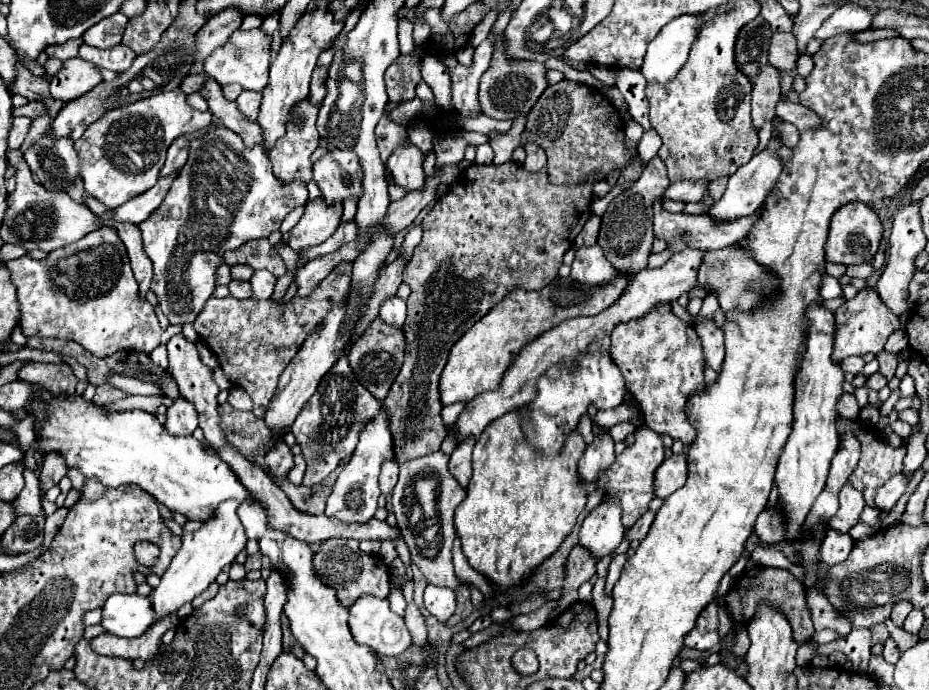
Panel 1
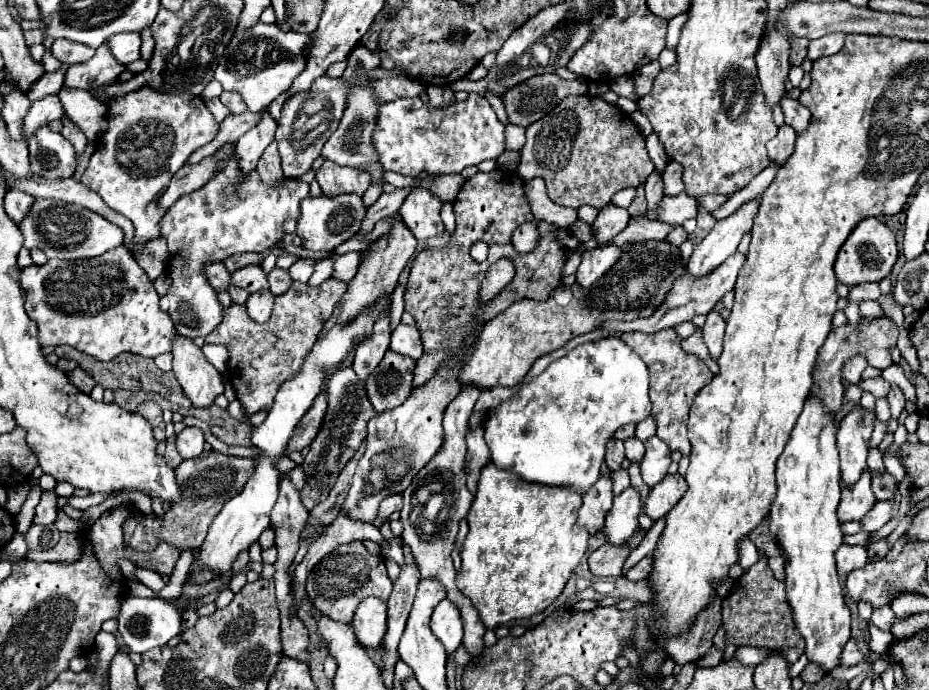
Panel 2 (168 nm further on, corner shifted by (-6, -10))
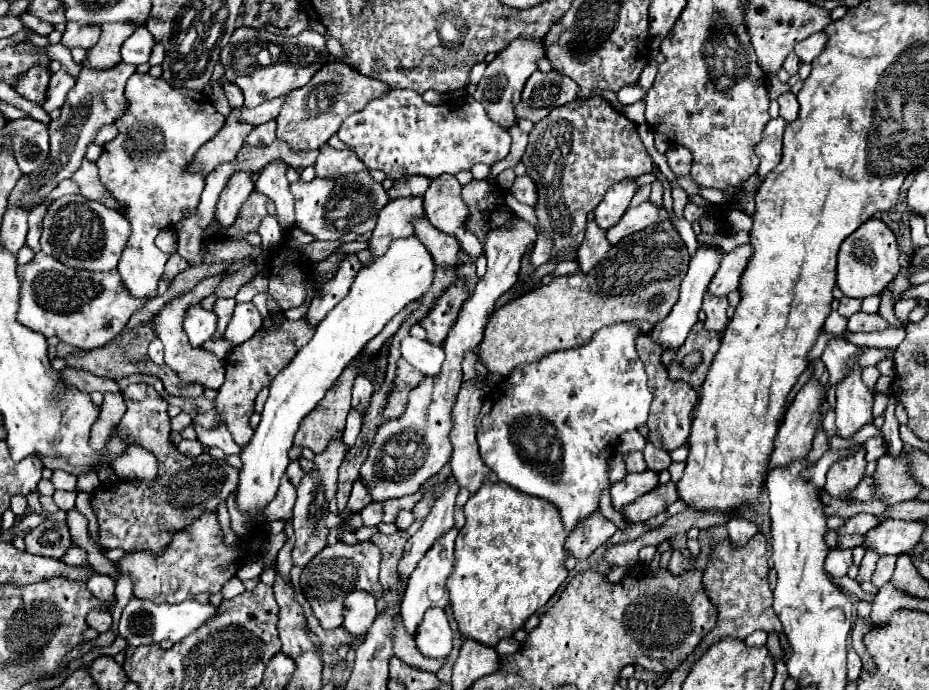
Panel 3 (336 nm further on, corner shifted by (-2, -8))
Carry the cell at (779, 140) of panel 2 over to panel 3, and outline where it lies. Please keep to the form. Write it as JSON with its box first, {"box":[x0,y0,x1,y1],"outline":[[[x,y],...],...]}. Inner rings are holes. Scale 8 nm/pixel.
{"box":[756,118,786,180],"outline":[[[774,118],[766,124],[764,132],[762,132],[762,140],[756,146],[756,154],[760,158],[760,180],[764,180],[764,176],[780,162],[782,158],[782,134],[786,128],[786,120],[784,118]]]}

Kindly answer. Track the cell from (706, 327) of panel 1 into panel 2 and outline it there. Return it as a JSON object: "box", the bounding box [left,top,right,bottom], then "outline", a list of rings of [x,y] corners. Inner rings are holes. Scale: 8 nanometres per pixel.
{"box":[702,312,724,360],"outline":[[[710,312],[706,316],[706,324],[702,326],[702,332],[704,332],[704,342],[708,346],[708,352],[710,352],[710,358],[712,360],[718,360],[720,354],[722,354],[722,342],[724,342],[724,318],[718,314],[718,312]]]}

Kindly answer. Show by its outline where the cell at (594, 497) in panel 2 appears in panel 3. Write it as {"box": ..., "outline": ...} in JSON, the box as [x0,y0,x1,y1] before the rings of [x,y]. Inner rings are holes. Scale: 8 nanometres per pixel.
{"box":[566,512,616,560],"outline":[[[594,512],[594,516],[578,524],[578,528],[568,536],[566,550],[576,560],[586,560],[596,548],[604,546],[614,532],[616,526],[610,520],[606,520],[600,512]]]}

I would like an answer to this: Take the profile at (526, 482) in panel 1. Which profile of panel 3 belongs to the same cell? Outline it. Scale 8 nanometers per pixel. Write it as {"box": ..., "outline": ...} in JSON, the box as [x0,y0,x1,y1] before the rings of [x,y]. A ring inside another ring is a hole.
{"box":[448,484,568,646],"outline":[[[484,484],[464,506],[466,524],[456,538],[454,550],[454,570],[448,576],[450,604],[454,610],[454,620],[462,638],[476,640],[486,646],[496,646],[502,638],[512,638],[524,622],[538,612],[566,580],[568,570],[564,568],[564,558],[568,552],[564,548],[566,534],[562,530],[562,520],[558,510],[534,496],[526,496],[508,484]]]}

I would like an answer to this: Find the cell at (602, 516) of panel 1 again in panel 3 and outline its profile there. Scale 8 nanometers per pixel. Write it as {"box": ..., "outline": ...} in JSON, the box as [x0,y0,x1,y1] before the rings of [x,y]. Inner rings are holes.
{"box":[612,470,658,510],"outline":[[[646,470],[642,474],[626,474],[624,480],[612,484],[612,504],[616,510],[620,510],[624,504],[634,502],[638,496],[654,490],[658,486],[658,474],[652,470]]]}

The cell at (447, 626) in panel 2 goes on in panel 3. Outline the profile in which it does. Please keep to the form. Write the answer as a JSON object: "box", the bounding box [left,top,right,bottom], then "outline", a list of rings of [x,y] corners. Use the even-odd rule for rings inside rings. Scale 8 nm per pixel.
{"box":[416,608,452,658],"outline":[[[430,608],[416,628],[416,648],[428,658],[446,658],[452,650],[452,630],[442,608]]]}

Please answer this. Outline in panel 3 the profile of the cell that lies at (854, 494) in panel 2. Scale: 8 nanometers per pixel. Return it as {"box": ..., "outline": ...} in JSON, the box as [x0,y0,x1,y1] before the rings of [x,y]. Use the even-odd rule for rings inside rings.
{"box":[824,448,866,500],"outline":[[[858,448],[856,452],[848,454],[846,458],[834,462],[828,470],[828,480],[824,490],[834,496],[834,498],[842,498],[848,500],[848,492],[852,488],[858,486],[858,482],[864,476],[864,468],[866,468],[866,458],[864,458],[864,450]]]}

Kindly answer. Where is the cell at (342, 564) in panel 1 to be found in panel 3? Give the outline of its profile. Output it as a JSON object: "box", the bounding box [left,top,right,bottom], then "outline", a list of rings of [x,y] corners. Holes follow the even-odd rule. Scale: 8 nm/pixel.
{"box":[300,542,384,630],"outline":[[[342,542],[332,544],[332,546],[326,546],[316,558],[312,558],[306,564],[300,576],[300,586],[314,610],[314,616],[320,620],[320,626],[324,630],[342,626],[344,598],[348,596],[348,592],[366,590],[376,598],[382,596],[384,590],[378,580],[378,570],[380,570],[380,552],[372,542],[362,542],[354,546],[348,546]]]}

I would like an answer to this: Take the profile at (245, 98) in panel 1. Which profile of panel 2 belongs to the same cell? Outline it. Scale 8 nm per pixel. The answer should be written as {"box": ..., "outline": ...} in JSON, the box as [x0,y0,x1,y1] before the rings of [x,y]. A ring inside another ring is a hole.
{"box":[236,112,276,172],"outline":[[[264,112],[260,122],[236,142],[236,154],[242,160],[240,166],[244,172],[252,172],[256,168],[258,158],[262,156],[266,146],[274,140],[274,132],[276,132],[276,122],[268,112]]]}

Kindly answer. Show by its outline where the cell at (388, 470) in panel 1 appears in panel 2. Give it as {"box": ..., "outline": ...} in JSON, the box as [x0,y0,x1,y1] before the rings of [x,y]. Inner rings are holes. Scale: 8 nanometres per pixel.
{"box":[378,494,402,518],"outline":[[[390,494],[390,496],[386,496],[384,502],[380,504],[378,516],[388,518],[392,512],[396,512],[396,510],[400,510],[400,508],[402,508],[402,494]]]}

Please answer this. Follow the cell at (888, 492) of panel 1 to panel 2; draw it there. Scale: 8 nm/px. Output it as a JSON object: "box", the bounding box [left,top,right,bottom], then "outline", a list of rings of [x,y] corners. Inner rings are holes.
{"box":[862,500,894,532],"outline":[[[884,500],[884,502],[876,502],[876,506],[868,512],[868,518],[864,516],[862,520],[862,526],[866,532],[876,532],[880,530],[892,516],[892,508],[894,508],[894,502],[892,500]]]}

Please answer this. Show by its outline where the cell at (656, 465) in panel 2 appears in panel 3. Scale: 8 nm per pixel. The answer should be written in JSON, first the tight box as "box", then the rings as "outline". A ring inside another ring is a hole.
{"box":[644,442,672,472],"outline":[[[650,442],[646,444],[646,450],[644,450],[644,458],[646,458],[646,464],[648,464],[648,470],[654,470],[654,472],[660,472],[660,470],[666,470],[672,460],[670,460],[670,454],[664,452],[664,450],[656,450]]]}

